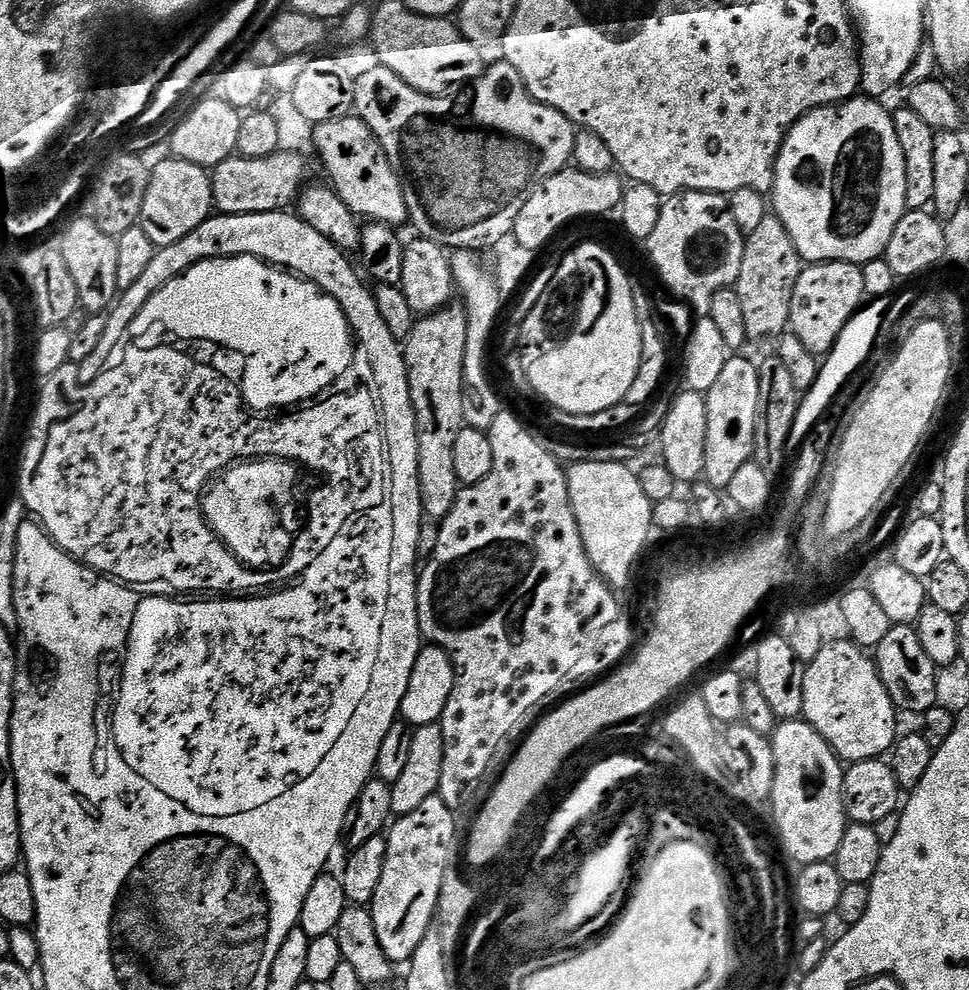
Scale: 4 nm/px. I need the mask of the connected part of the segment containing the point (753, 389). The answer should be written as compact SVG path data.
M744 354L729 355L722 374L710 386L706 402L706 462L703 479L710 487L727 490L734 474L753 459L756 450L758 426L758 378L757 361L747 360Z

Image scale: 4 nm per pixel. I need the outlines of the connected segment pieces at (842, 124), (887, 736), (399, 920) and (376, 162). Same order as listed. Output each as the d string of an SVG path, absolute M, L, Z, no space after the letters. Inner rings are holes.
M853 98L843 104L815 108L806 113L788 131L776 159L774 182L770 193L771 211L786 226L801 261L825 264L841 260L847 264L863 266L883 257L894 226L904 217L906 202L906 162L902 158L902 145L898 143L898 130L894 130L892 113L883 109L879 99Z
M845 638L828 644L818 658L807 661L804 669L804 715L824 741L830 745L841 761L875 760L891 753L898 739L896 732L898 709L876 669L875 659L865 649Z
M437 794L426 798L426 802L422 802L422 806L414 810L414 814L399 817L387 829L386 866L382 866L382 882L378 882L378 890L372 899L370 911L374 930L378 934L378 942L386 958L392 961L393 965L400 966L400 963L403 965L411 961L414 950L418 950L422 938L426 938L426 934L437 919L442 878L446 866L454 860L452 851L456 848L456 820L458 820L457 813L452 812L450 806L446 806L446 802L442 802L442 798Z
M353 114L334 122L322 122L312 129L312 145L328 171L331 187L357 218L393 226L409 223L404 185L378 138ZM365 216L365 217L364 217Z

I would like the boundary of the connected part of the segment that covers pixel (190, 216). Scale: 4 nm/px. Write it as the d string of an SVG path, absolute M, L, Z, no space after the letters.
M175 158L160 160L157 164L151 165L152 177L150 186L146 190L146 202L142 202L142 214L138 227L146 230L146 235L150 237L150 242L154 242L157 248L170 246L170 242L178 242L190 234L190 230L195 230L206 222L206 218L213 215L214 205L212 202L212 178L207 167L195 165L194 162L188 162Z

